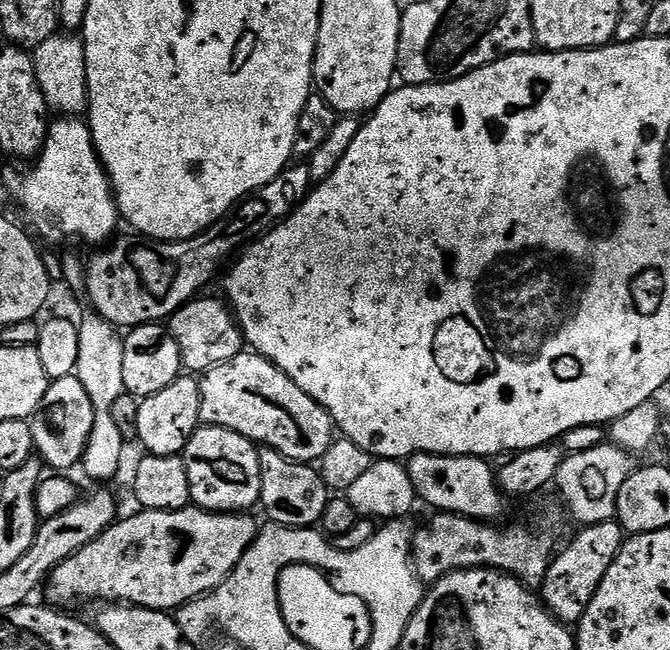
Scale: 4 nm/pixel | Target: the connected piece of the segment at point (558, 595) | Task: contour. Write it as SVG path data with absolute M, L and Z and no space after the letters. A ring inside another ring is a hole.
M615 520L590 524L581 527L579 531L565 548L563 545L553 555L552 564L546 570L546 578L538 589L545 608L561 624L569 626L579 624L582 614L586 614L586 606L590 606L602 578L606 578L606 570L610 570L610 566L616 561L620 547L626 539L624 529Z

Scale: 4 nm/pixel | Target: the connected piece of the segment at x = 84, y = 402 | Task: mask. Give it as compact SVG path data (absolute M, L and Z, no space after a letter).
M74 374L66 378L51 381L46 394L43 396L43 402L40 409L31 420L32 433L34 434L34 442L36 452L39 454L41 461L47 467L54 467L58 472L68 472L72 466L77 467L81 463L82 456L87 447L90 432L92 432L92 424L95 420L92 402L88 396L86 389L82 386L82 382Z

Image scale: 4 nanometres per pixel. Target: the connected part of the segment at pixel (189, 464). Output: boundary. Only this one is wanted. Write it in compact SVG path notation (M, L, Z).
M201 426L186 442L182 459L190 478L191 503L206 512L247 513L260 503L262 470L257 445L242 434L225 428Z

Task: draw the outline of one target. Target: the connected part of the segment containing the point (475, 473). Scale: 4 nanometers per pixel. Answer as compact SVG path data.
M419 452L407 461L406 467L417 497L440 512L455 512L481 522L495 521L500 512L502 493L494 468L479 456L439 456L437 452Z

